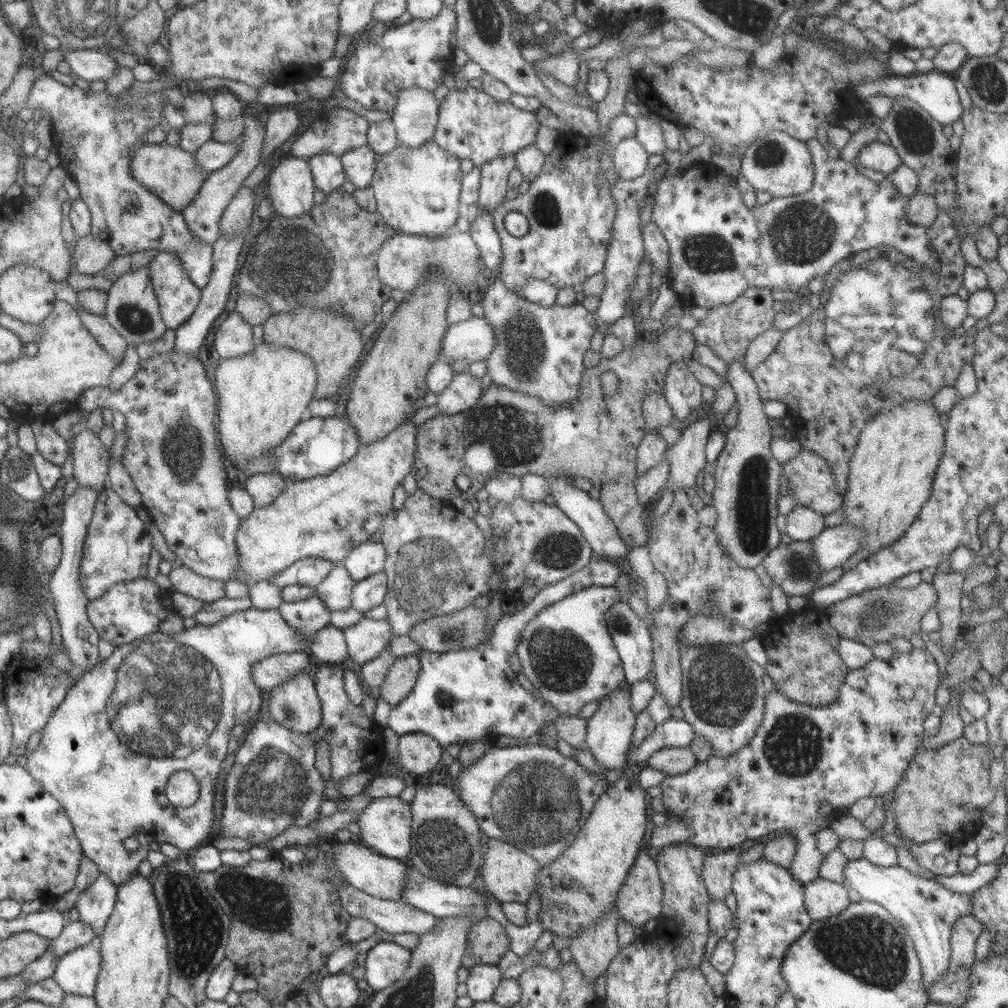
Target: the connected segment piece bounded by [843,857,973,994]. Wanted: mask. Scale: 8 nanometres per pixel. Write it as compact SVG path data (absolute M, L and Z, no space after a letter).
M864 857L860 858L860 860L849 860L843 868L843 874L848 888L856 890L864 900L881 904L908 931L915 944L917 957L921 962L923 983L928 994L928 988L938 982L948 972L951 961L952 929L958 917L971 914L969 908L973 896L971 894L952 892L944 888L938 880L926 879L911 874L908 870L904 870L898 865L894 867L877 866Z

